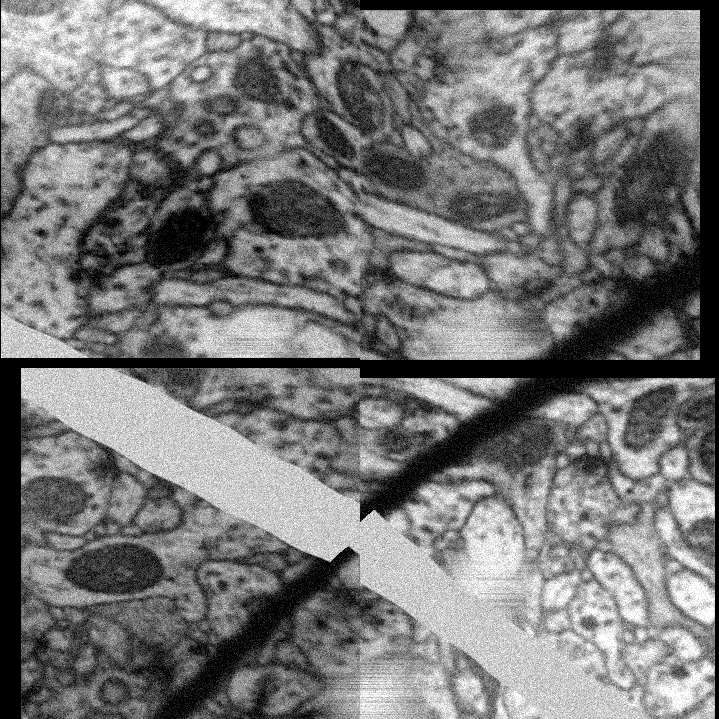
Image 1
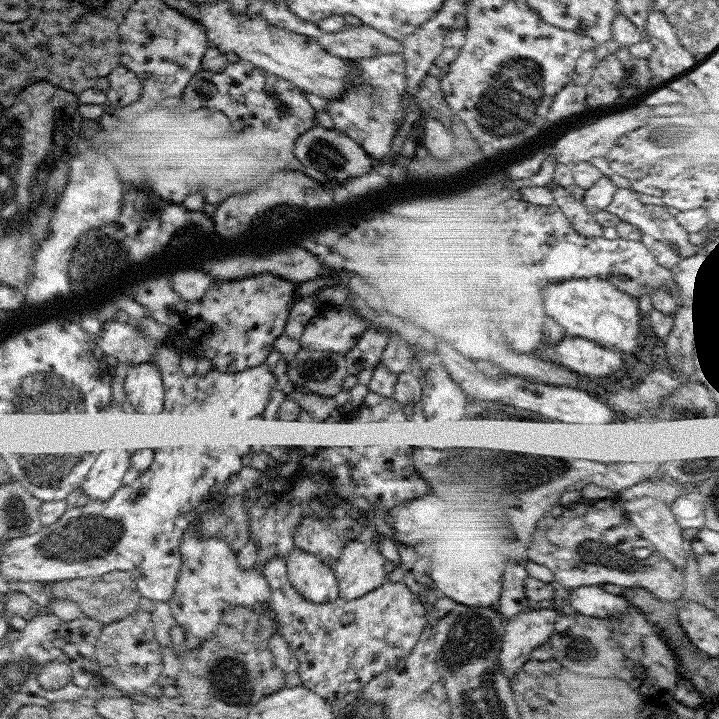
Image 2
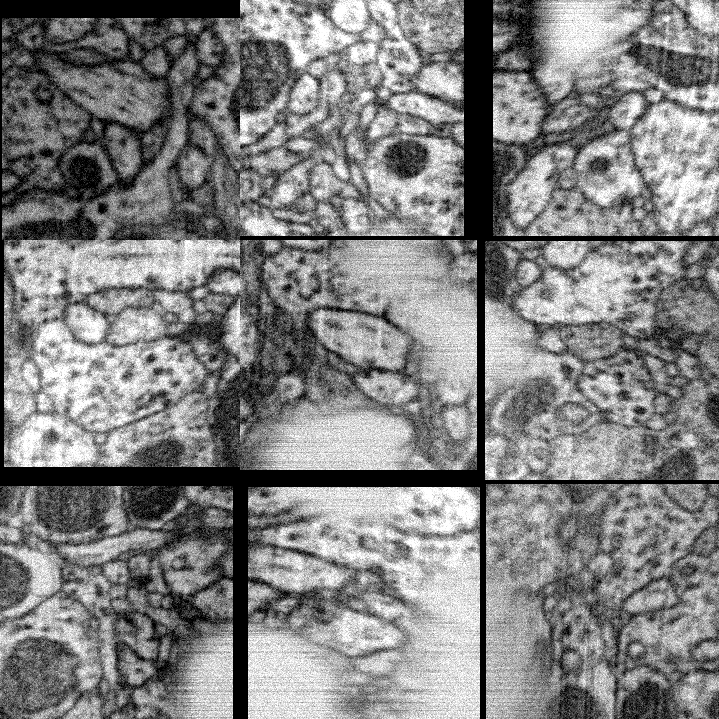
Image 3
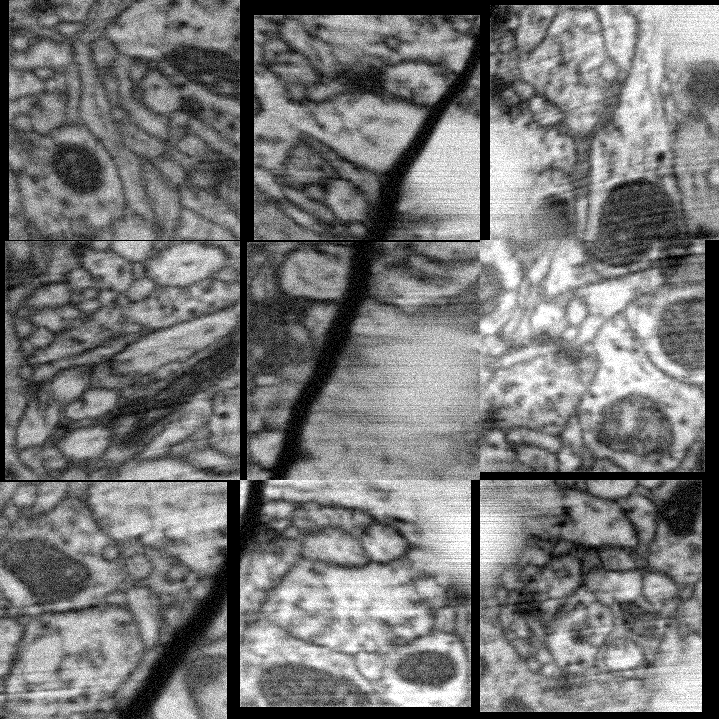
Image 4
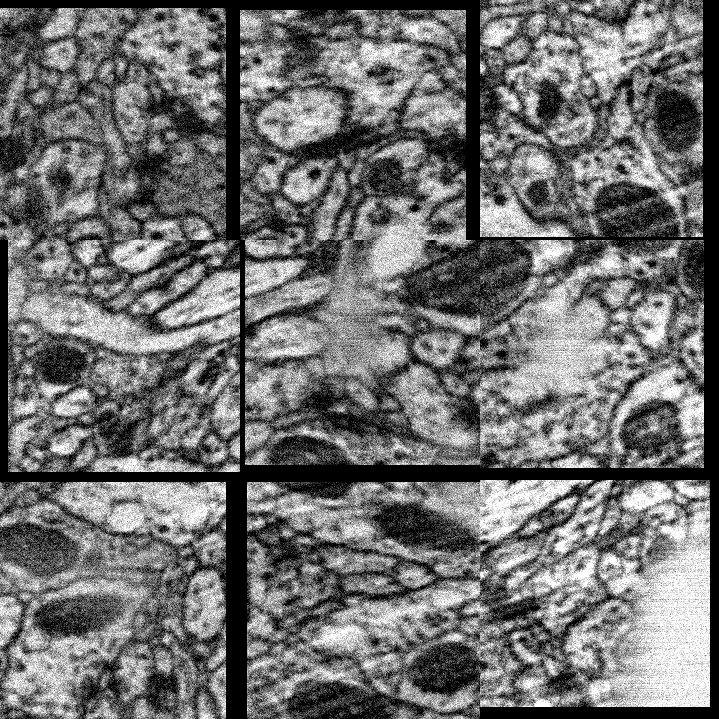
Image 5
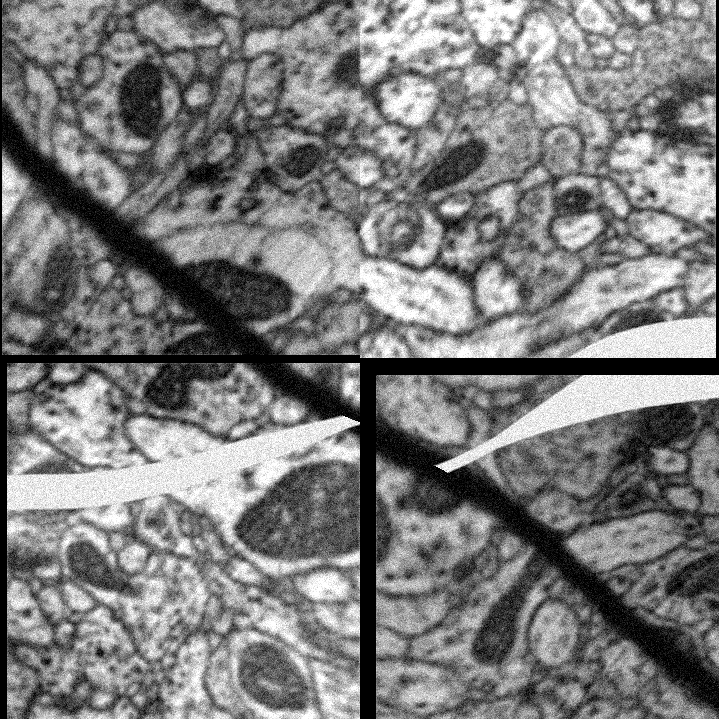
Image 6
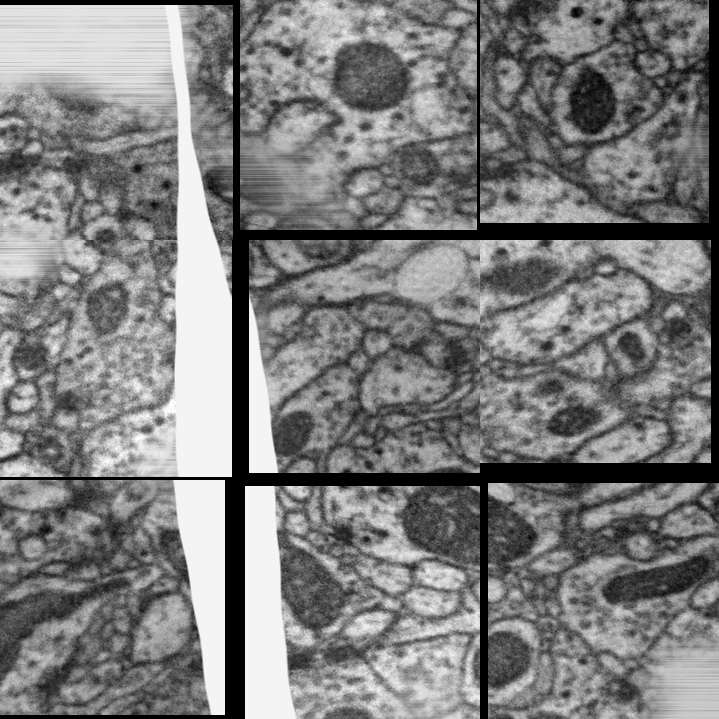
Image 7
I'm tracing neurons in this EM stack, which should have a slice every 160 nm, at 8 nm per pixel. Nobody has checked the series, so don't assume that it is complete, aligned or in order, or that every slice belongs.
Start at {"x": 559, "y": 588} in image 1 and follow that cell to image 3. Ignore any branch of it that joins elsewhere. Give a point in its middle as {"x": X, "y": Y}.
{"x": 530, "y": 192}

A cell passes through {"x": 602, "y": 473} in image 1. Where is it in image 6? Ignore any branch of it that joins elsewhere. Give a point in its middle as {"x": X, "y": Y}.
{"x": 691, "y": 584}

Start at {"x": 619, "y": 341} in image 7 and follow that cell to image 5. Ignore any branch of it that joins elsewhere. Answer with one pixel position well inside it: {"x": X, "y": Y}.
{"x": 591, "y": 315}

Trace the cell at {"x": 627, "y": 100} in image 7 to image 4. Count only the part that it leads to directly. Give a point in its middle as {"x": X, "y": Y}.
{"x": 566, "y": 62}

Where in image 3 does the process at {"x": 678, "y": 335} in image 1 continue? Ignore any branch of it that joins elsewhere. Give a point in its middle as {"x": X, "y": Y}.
{"x": 370, "y": 342}

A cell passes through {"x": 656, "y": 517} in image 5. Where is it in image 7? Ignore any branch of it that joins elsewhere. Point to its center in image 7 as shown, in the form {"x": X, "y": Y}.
{"x": 615, "y": 605}

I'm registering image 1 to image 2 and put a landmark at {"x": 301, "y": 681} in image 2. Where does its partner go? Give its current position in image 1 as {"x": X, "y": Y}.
{"x": 285, "y": 646}

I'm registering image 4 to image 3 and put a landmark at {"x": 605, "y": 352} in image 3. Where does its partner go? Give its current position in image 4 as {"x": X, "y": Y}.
{"x": 573, "y": 582}

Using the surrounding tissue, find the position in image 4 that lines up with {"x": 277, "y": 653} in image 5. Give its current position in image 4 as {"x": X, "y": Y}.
{"x": 247, "y": 636}

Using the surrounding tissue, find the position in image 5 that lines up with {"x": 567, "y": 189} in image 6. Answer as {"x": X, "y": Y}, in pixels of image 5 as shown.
{"x": 106, "y": 232}

